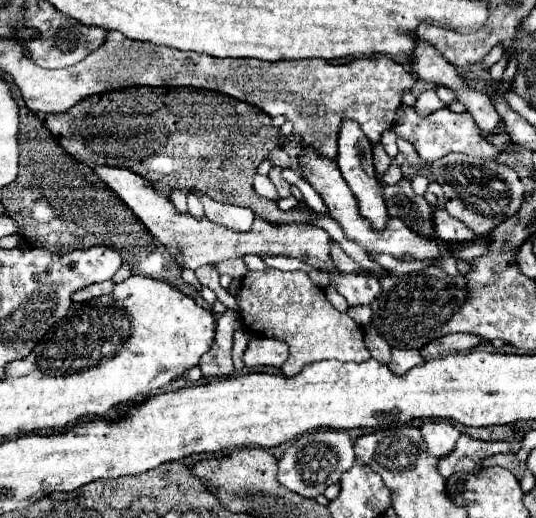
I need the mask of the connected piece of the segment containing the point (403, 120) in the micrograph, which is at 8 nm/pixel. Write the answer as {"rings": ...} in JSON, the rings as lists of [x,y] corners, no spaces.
{"rings":[[[401,105],[399,111],[397,111],[397,117],[395,117],[393,131],[399,137],[403,137],[405,141],[409,141],[423,161],[435,161],[435,159],[439,159],[447,153],[453,153],[453,151],[475,155],[475,157],[489,157],[489,159],[497,157],[495,147],[485,143],[483,133],[479,131],[479,127],[471,119],[471,115],[469,113],[453,113],[447,107],[437,109],[429,115],[419,115],[415,107]]]}

